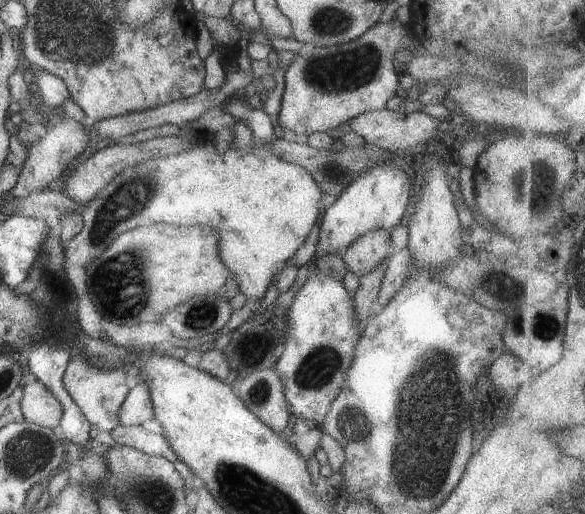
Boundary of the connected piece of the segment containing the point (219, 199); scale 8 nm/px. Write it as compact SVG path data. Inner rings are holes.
M230 97L223 102L223 110L227 112L233 119L237 119L243 124L245 124L248 129L252 131L253 136L253 146L246 151L239 151L234 147L228 147L224 154L218 156L218 152L215 152L215 145L210 141L204 142L200 141L200 144L195 147L190 147L184 149L182 152L176 153L175 155L168 155L164 158L150 159L133 167L128 167L122 169L122 172L119 172L102 190L97 192L97 195L84 204L83 211L81 212L81 217L83 220L82 230L78 232L76 236L73 236L66 246L63 255L63 266L66 268L70 264L74 266L79 266L80 268L87 269L88 265L96 258L99 257L110 243L116 238L121 232L126 232L134 228L134 226L142 227L146 225L153 225L156 223L166 223L169 225L180 225L181 227L189 227L192 225L204 225L214 229L217 232L217 251L222 263L224 266L233 274L239 290L242 291L245 298L248 301L260 301L263 297L263 294L268 288L268 286L273 282L274 277L270 272L272 272L272 265L276 262L285 262L288 260L295 252L298 250L298 247L305 242L310 229L314 226L316 219L318 218L318 201L320 196L322 196L322 191L318 188L318 185L314 182L314 179L310 176L310 173L304 168L299 167L298 165L287 163L281 158L274 156L272 151L269 149L269 142L273 139L271 134L273 133L272 125L270 125L270 119L268 115L262 109L253 109L249 105L244 106L239 99Z

